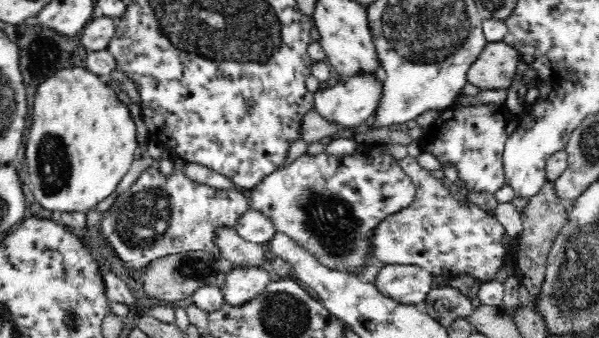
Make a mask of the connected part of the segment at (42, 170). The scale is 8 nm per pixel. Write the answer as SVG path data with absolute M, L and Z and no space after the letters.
M83 64L56 70L50 78L38 84L32 102L30 132L22 145L24 180L46 210L86 212L94 209L98 202L102 202L116 190L134 160L136 148L140 146L131 109L133 106L115 84L90 72Z

